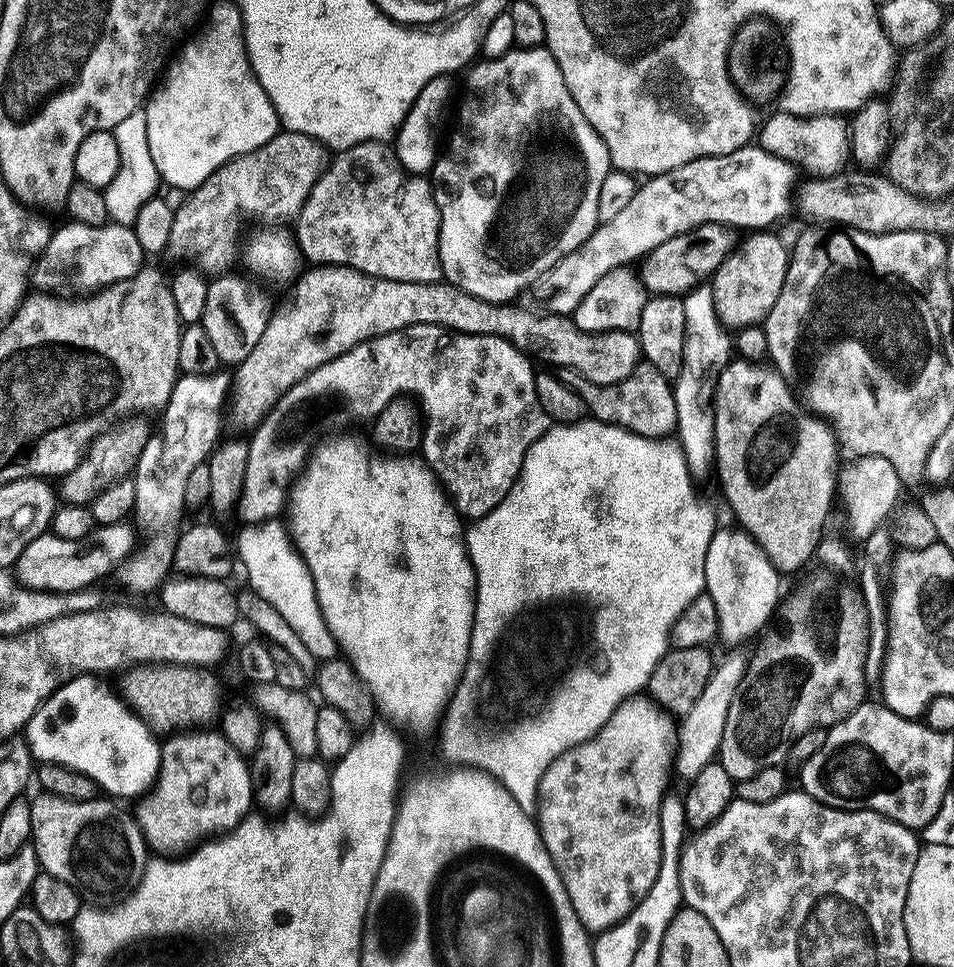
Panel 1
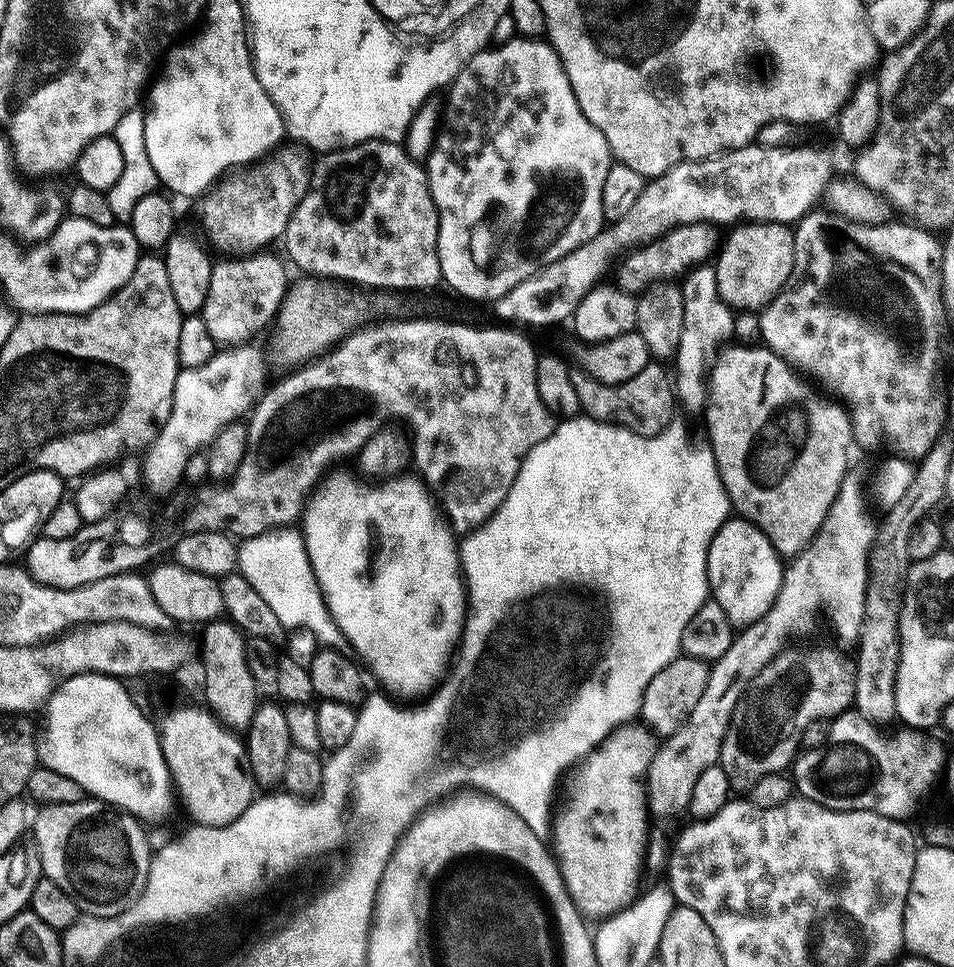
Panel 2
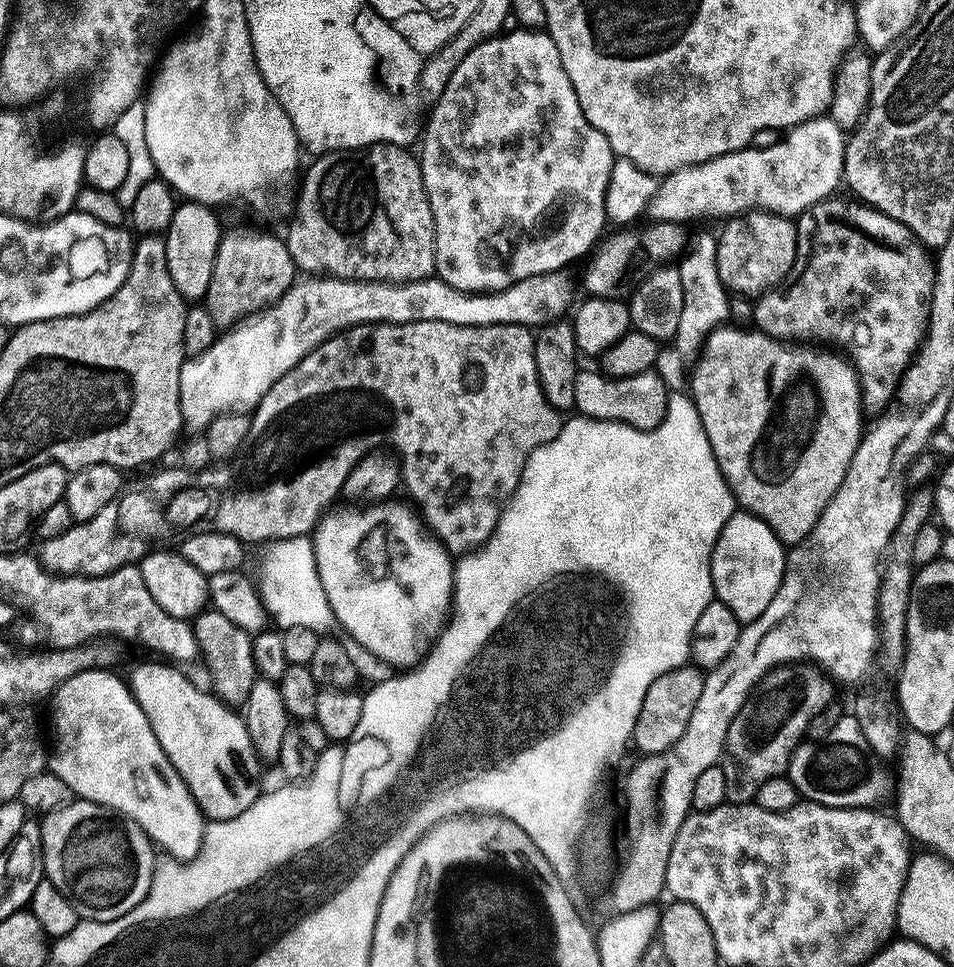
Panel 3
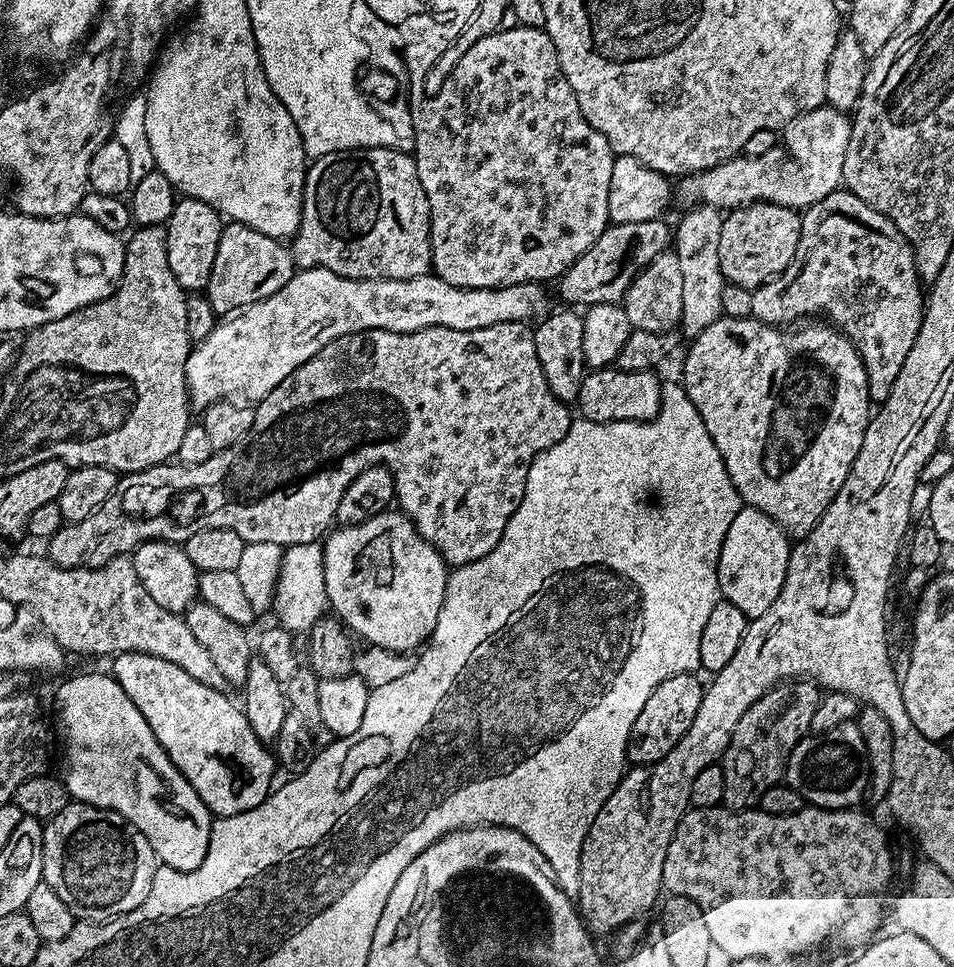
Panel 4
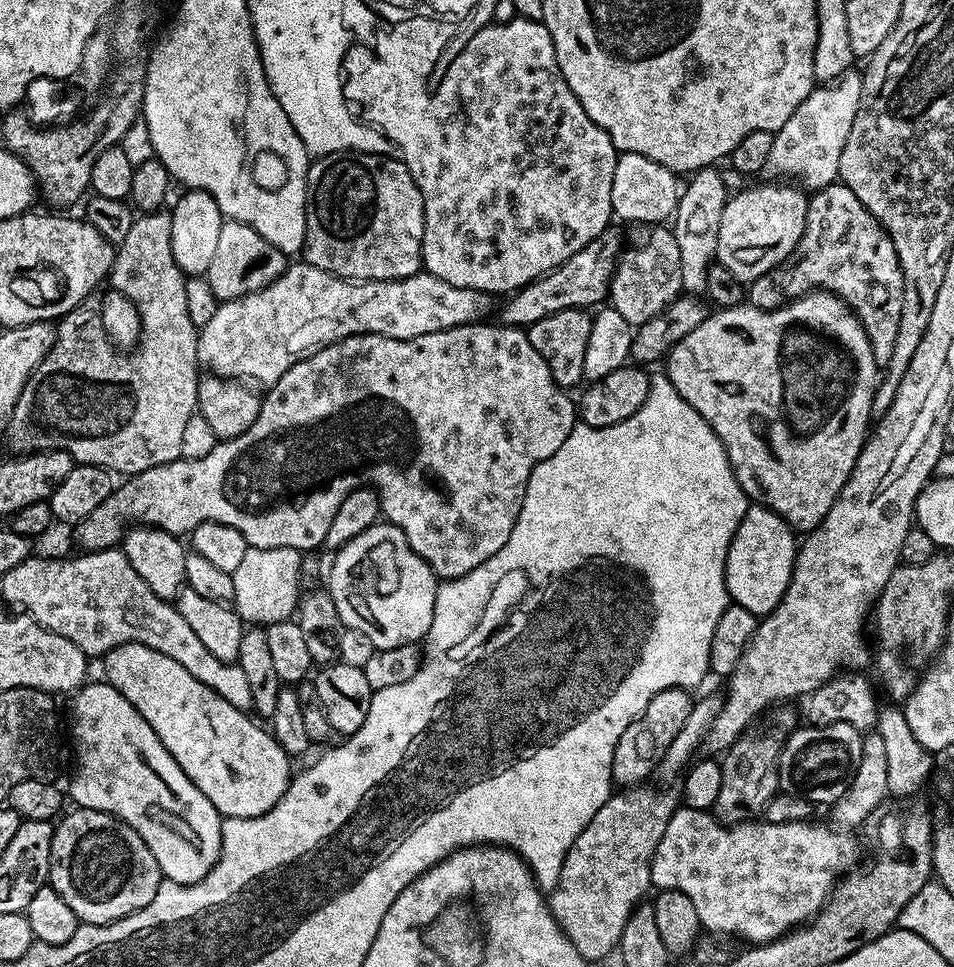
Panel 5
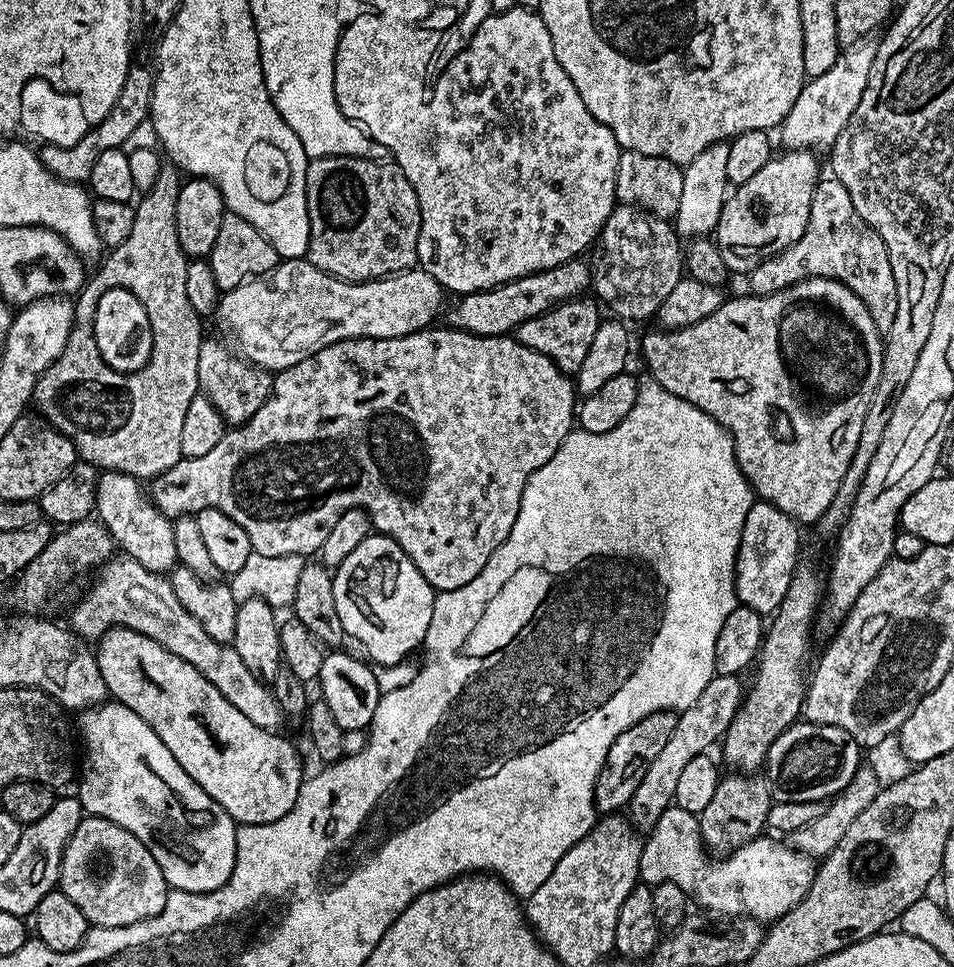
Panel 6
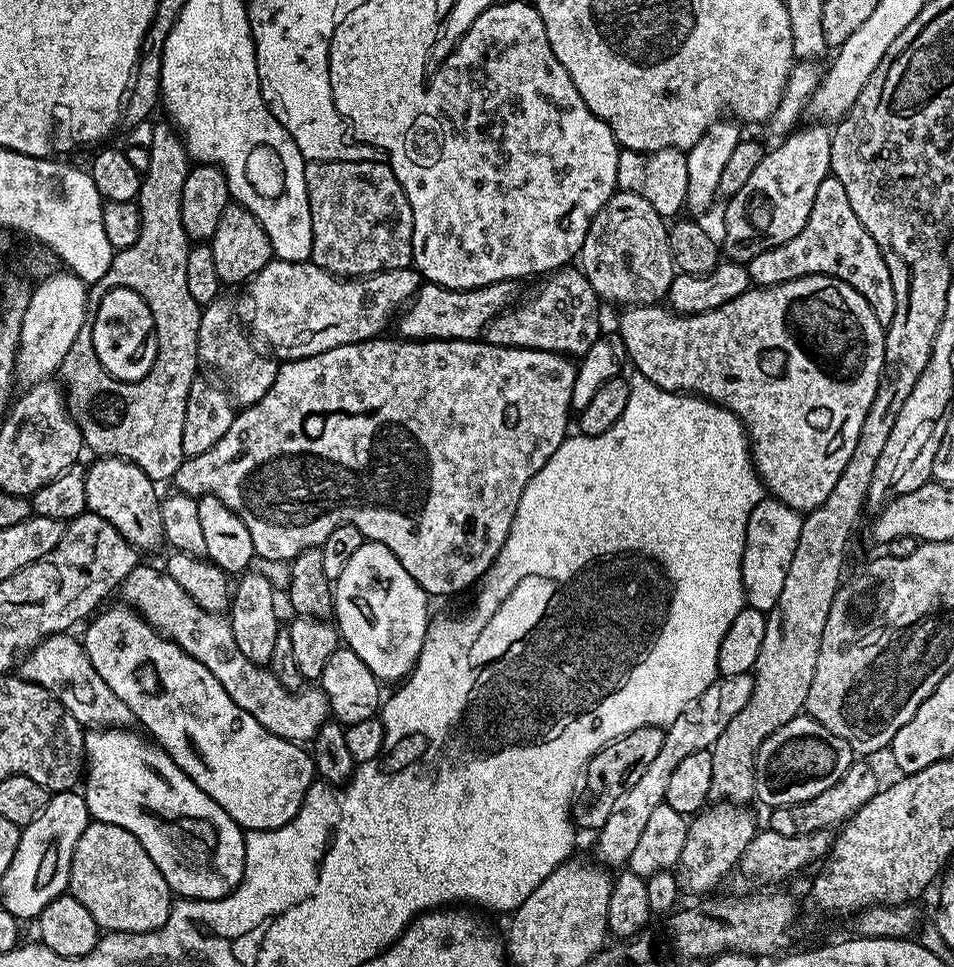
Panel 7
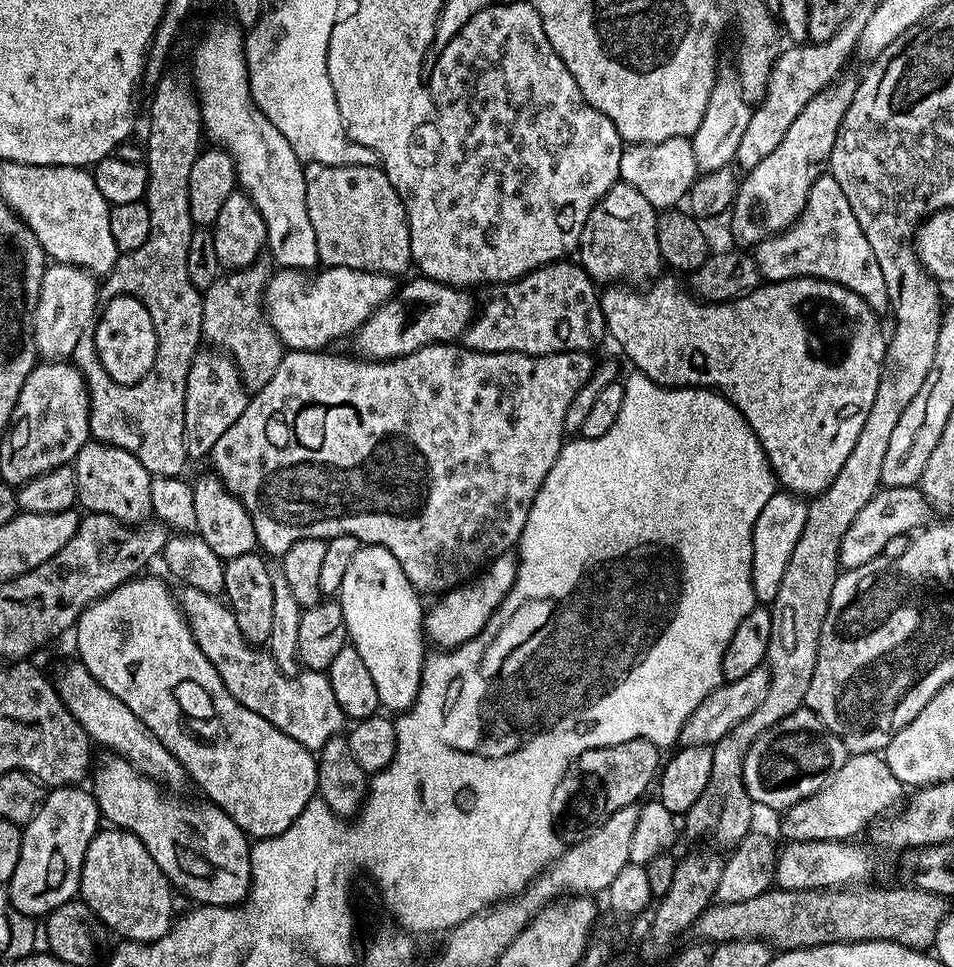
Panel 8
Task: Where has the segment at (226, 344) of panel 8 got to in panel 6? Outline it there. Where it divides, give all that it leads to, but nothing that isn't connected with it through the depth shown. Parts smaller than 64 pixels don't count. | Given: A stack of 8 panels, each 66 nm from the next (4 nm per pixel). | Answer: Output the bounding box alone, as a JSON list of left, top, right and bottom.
[198,338,274,426]

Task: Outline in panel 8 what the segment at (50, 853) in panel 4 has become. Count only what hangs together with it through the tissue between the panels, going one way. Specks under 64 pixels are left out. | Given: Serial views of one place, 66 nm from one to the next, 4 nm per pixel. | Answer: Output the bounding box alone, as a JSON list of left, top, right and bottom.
[79,826,174,944]

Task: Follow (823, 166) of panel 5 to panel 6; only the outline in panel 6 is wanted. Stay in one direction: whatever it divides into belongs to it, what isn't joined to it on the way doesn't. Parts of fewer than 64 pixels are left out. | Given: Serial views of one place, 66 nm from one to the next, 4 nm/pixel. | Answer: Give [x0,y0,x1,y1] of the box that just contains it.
[778,38,877,149]

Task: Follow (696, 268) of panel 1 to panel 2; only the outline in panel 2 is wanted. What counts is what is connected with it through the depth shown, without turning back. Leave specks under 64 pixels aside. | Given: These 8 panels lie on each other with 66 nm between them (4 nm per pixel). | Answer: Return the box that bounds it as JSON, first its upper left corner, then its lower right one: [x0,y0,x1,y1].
[619,224,717,294]

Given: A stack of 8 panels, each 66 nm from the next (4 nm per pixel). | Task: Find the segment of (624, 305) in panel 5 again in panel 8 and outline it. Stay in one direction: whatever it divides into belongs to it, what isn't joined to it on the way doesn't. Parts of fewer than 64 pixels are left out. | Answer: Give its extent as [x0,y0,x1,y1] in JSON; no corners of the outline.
[578,181,662,286]

